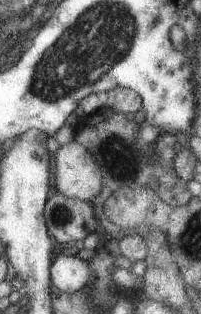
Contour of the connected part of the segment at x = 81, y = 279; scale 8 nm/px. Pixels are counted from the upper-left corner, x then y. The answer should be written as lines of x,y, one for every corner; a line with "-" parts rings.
58,255
50,267
51,285
64,293
74,293
84,289
90,281
92,269
89,261
77,255

